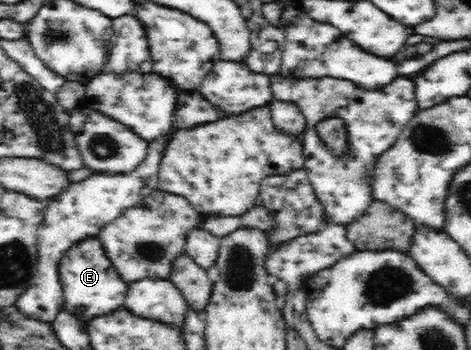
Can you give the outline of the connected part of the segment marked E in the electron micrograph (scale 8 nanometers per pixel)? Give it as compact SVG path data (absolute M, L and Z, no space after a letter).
M91 237L90 242L80 242L80 246L72 246L66 254L68 258L60 260L60 282L64 286L64 298L68 312L82 320L92 320L102 314L110 314L124 304L124 296L128 292L128 283L116 274L117 270L106 256L101 242Z

